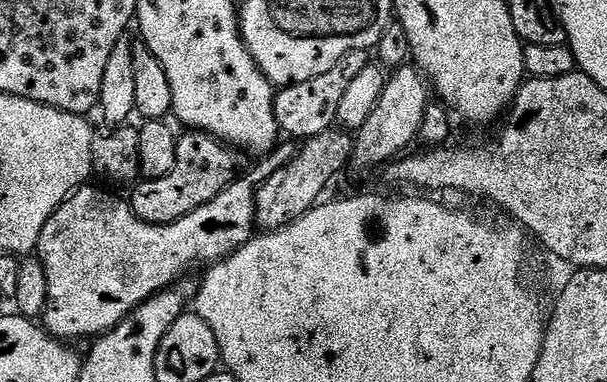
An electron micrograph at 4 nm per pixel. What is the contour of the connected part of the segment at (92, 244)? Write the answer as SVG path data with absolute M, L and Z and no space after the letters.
M285 141L266 154L251 171L240 174L227 185L207 205L197 207L189 215L168 225L154 225L143 221L131 210L130 200L114 197L106 188L94 189L88 183L75 190L61 207L45 223L37 246L39 262L45 267L47 280L47 309L41 321L48 333L64 342L74 342L74 337L94 339L108 333L125 315L134 311L142 301L147 301L162 289L172 288L182 273L190 271L194 265L210 266L237 252L255 233L257 192L269 177L283 168L298 155L298 144Z

